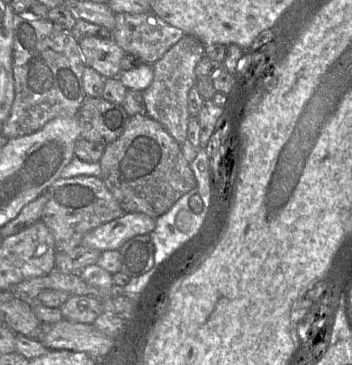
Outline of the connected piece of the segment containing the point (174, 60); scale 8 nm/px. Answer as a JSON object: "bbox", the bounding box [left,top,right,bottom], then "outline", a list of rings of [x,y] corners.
{"bbox":[142,35,205,144],"outline":[[[184,35],[160,60],[153,64],[153,81],[149,87],[142,91],[145,113],[163,125],[179,144],[187,139],[190,118],[188,94],[196,84],[195,68],[204,54],[205,45],[199,39]]]}

